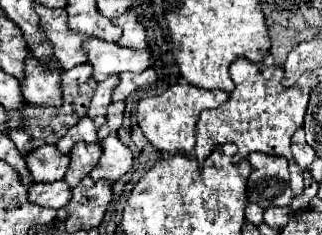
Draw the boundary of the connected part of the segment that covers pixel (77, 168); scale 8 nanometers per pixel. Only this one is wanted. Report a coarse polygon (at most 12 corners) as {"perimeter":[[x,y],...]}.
{"perimeter":[[75,144],[63,182],[75,188],[93,170],[99,144]]}

